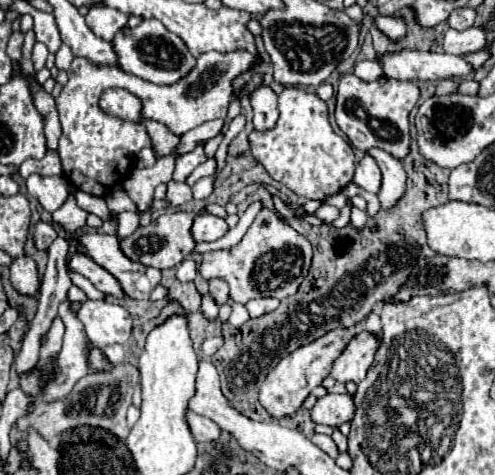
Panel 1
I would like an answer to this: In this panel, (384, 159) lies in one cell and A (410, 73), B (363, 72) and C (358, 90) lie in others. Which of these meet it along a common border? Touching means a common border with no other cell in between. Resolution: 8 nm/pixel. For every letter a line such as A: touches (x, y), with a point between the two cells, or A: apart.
A: apart
B: apart
C: touches (385, 151)

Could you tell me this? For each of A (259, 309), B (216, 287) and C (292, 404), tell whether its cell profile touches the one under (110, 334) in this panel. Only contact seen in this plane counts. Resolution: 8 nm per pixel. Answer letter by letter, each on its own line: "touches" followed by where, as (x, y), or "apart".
A: apart
B: apart
C: apart

